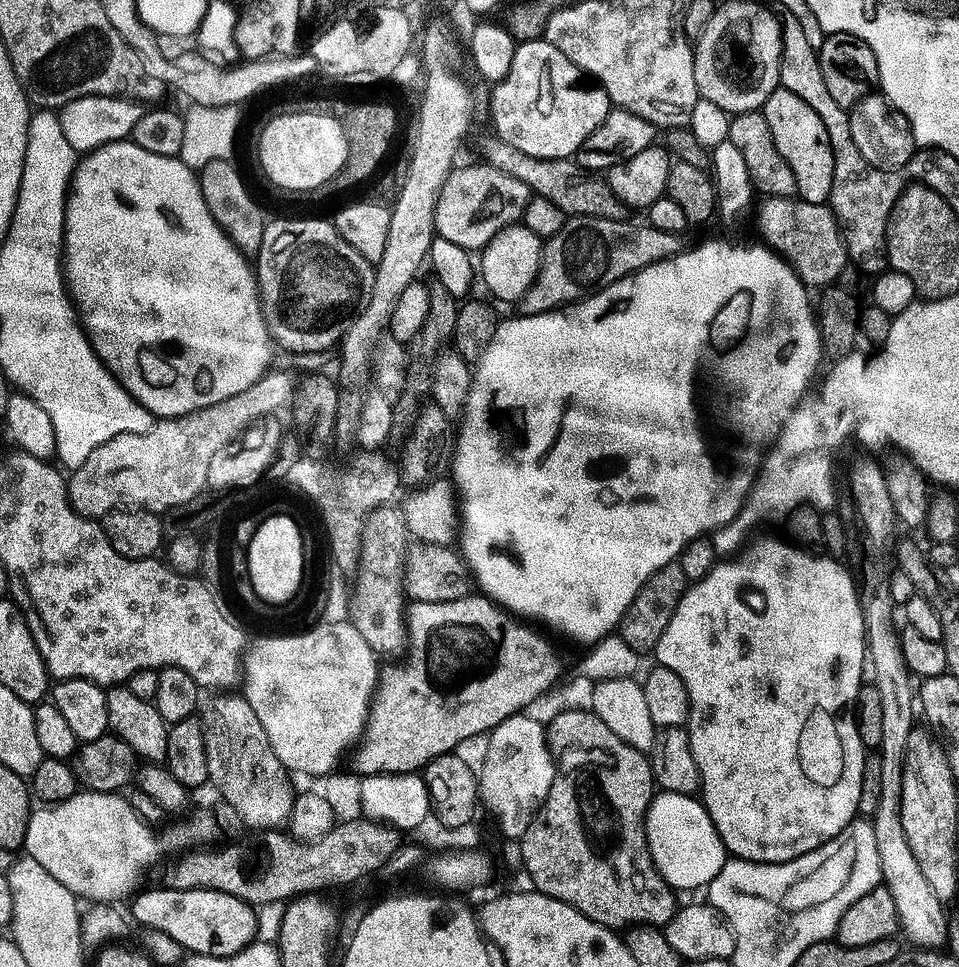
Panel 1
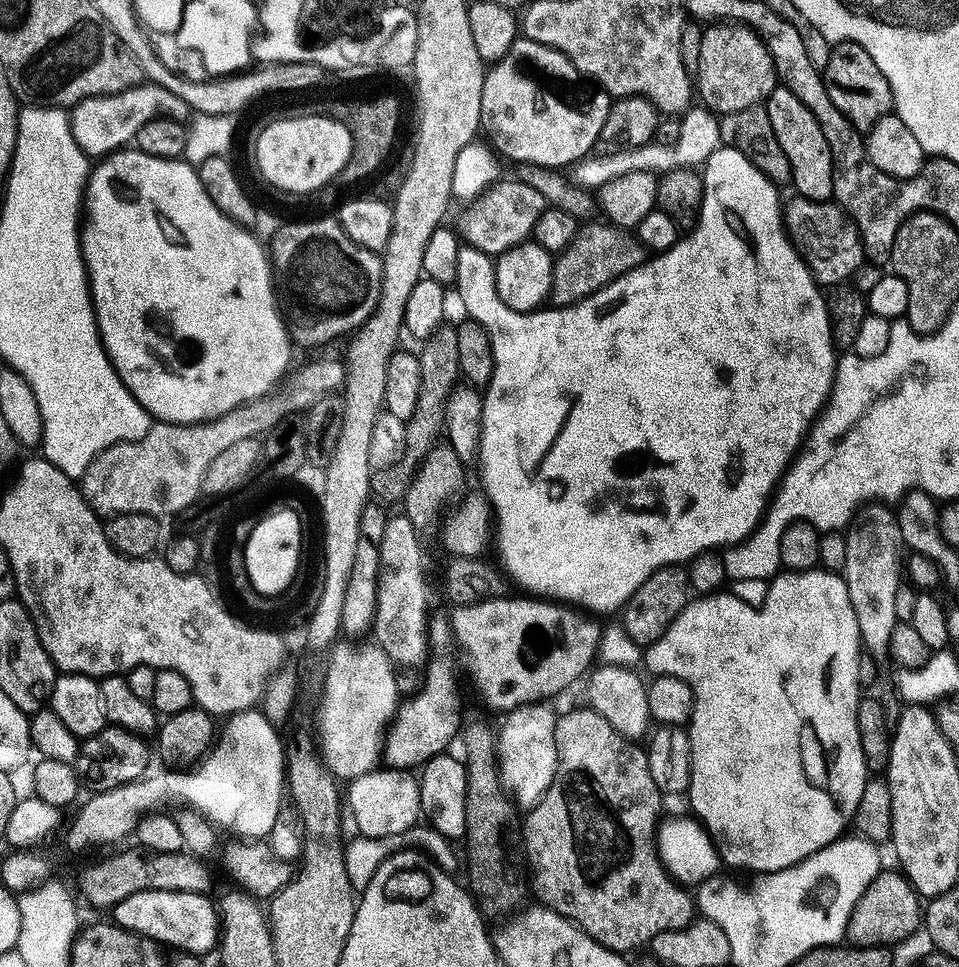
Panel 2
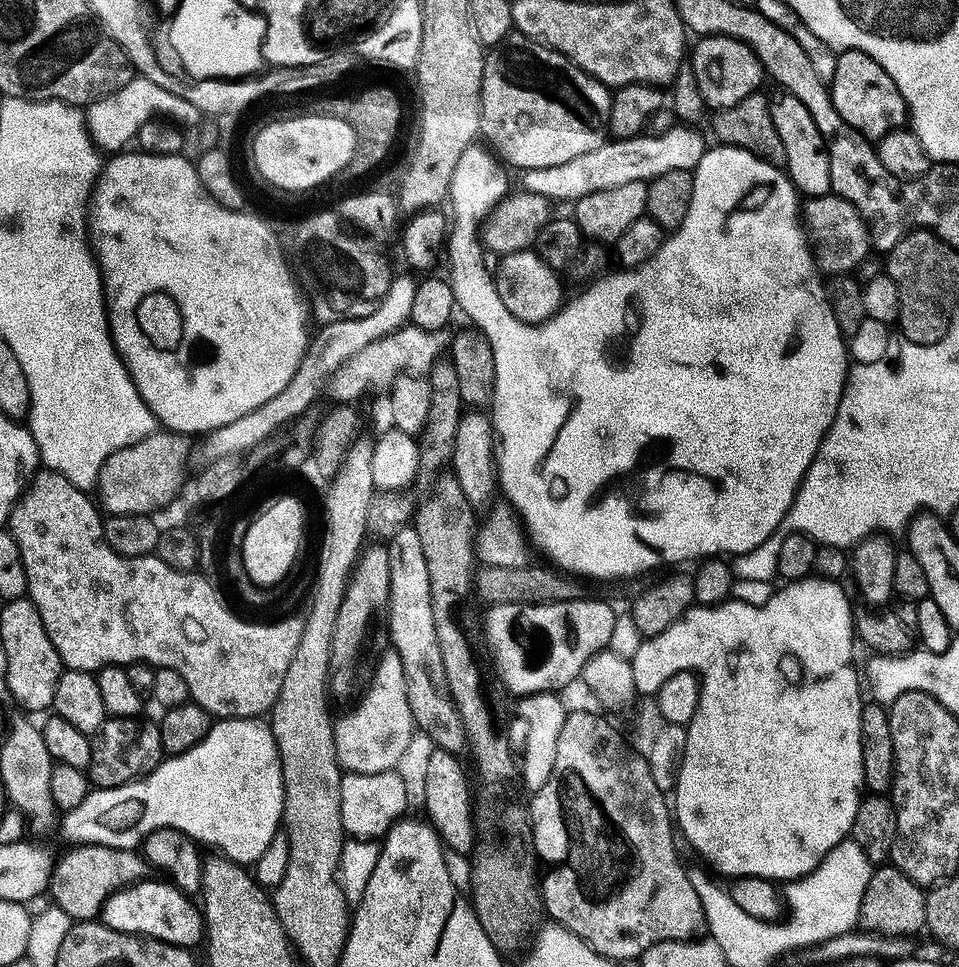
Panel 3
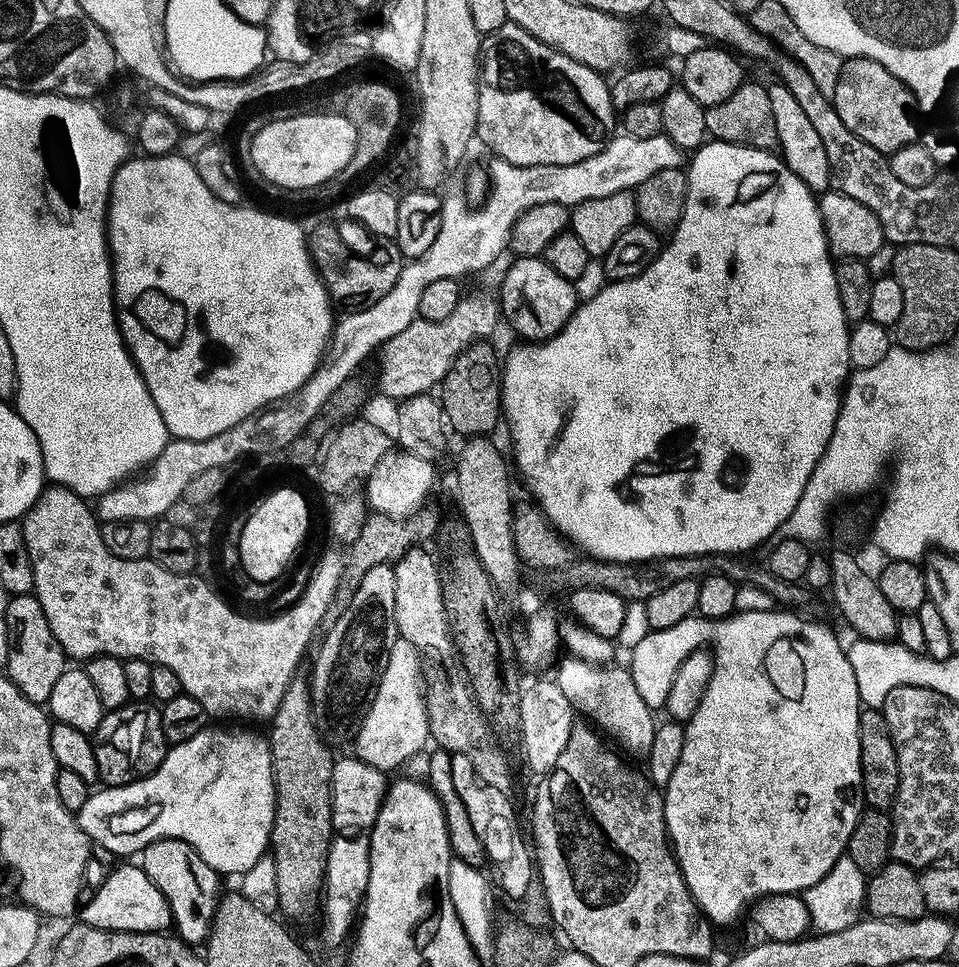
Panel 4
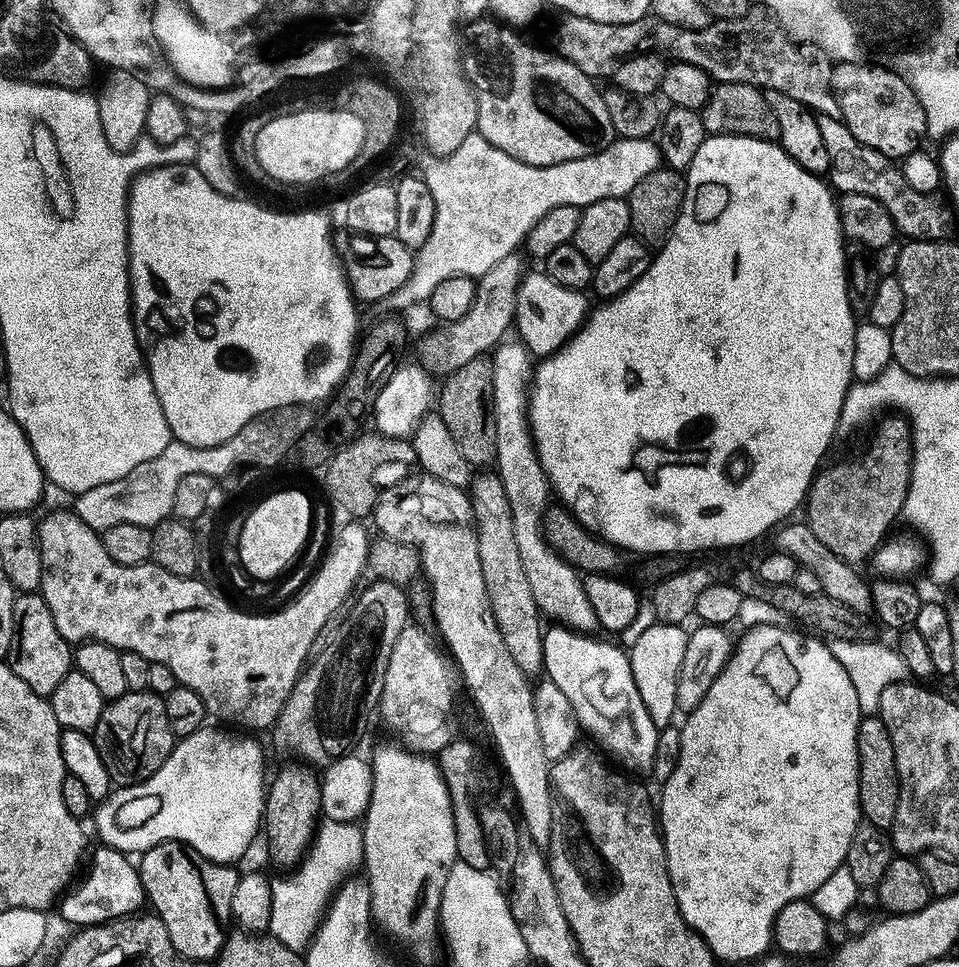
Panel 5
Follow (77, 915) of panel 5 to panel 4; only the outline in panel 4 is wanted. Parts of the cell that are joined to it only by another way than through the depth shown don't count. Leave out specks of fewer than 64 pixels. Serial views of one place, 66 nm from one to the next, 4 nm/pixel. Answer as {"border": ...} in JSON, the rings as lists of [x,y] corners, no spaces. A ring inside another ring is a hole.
{"border":[[[124,862],[117,872],[112,872],[108,876],[108,881],[101,886],[96,892],[96,897],[85,903],[82,908],[84,910],[83,923],[88,924],[91,928],[97,928],[103,932],[137,932],[138,934],[146,934],[147,932],[163,933],[165,930],[173,927],[172,911],[166,902],[166,898],[158,886],[154,886],[154,882],[148,880],[143,867],[132,865],[132,862]]]}

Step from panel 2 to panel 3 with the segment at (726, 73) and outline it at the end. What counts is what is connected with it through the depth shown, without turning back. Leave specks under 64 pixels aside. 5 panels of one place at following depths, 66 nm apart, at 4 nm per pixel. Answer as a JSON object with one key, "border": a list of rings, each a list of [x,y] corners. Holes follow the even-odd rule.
{"border":[[[709,36],[703,37],[697,44],[690,59],[707,109],[714,112],[731,109],[761,91],[760,86],[766,80],[765,70],[760,59],[740,40]]]}

